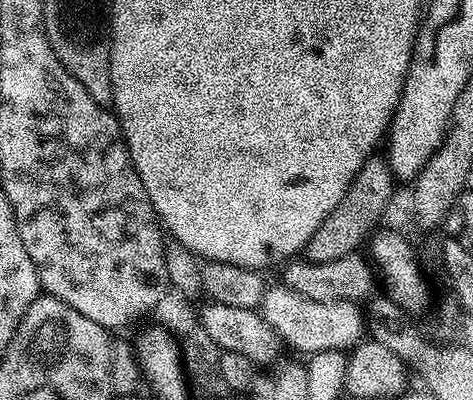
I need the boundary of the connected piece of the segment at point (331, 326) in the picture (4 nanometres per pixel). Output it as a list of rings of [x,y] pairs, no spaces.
[[[284,285],[270,286],[259,310],[286,348],[294,347],[297,351],[305,351],[306,356],[320,351],[348,352],[362,342],[367,331],[362,308],[356,302],[311,301]]]

